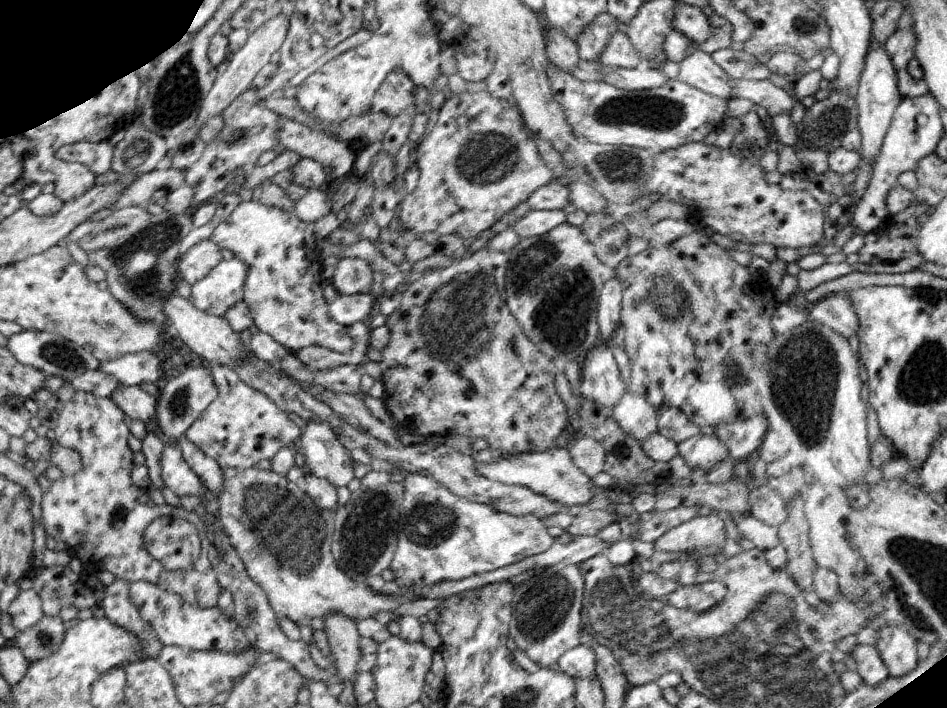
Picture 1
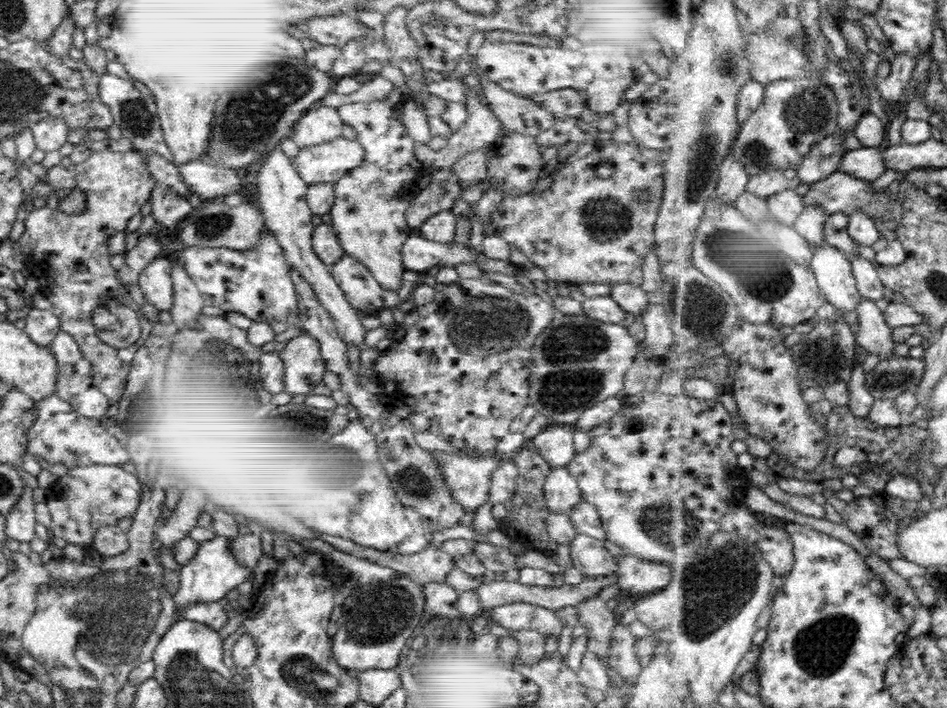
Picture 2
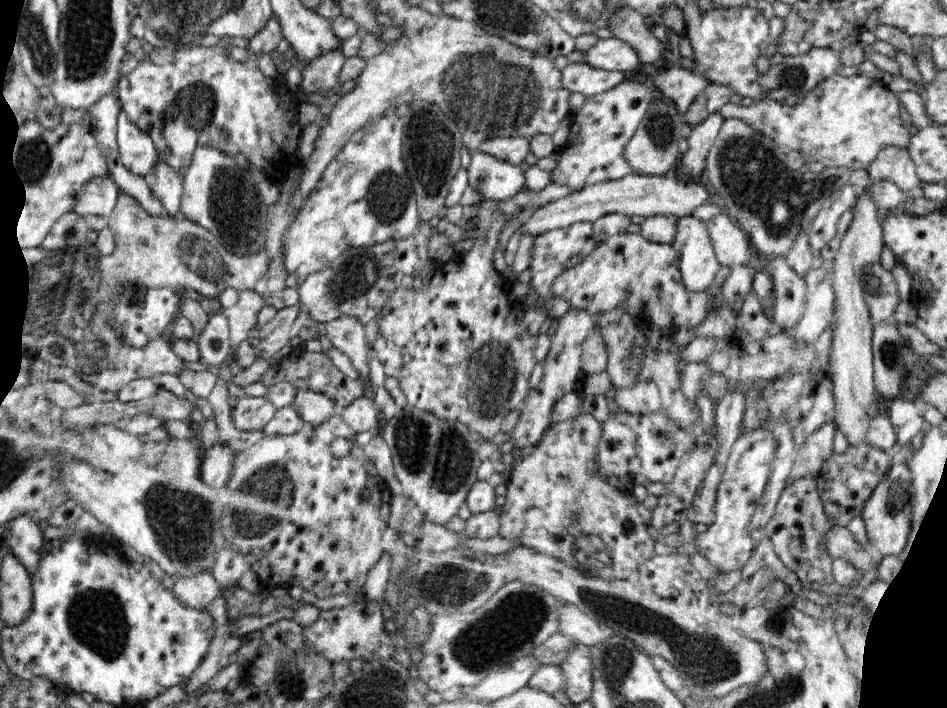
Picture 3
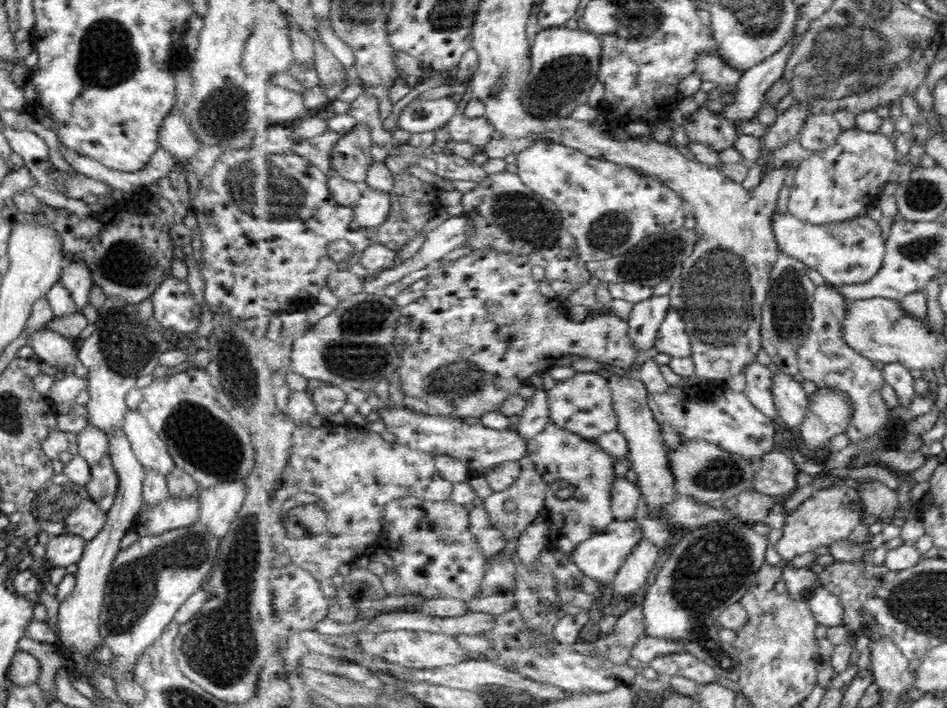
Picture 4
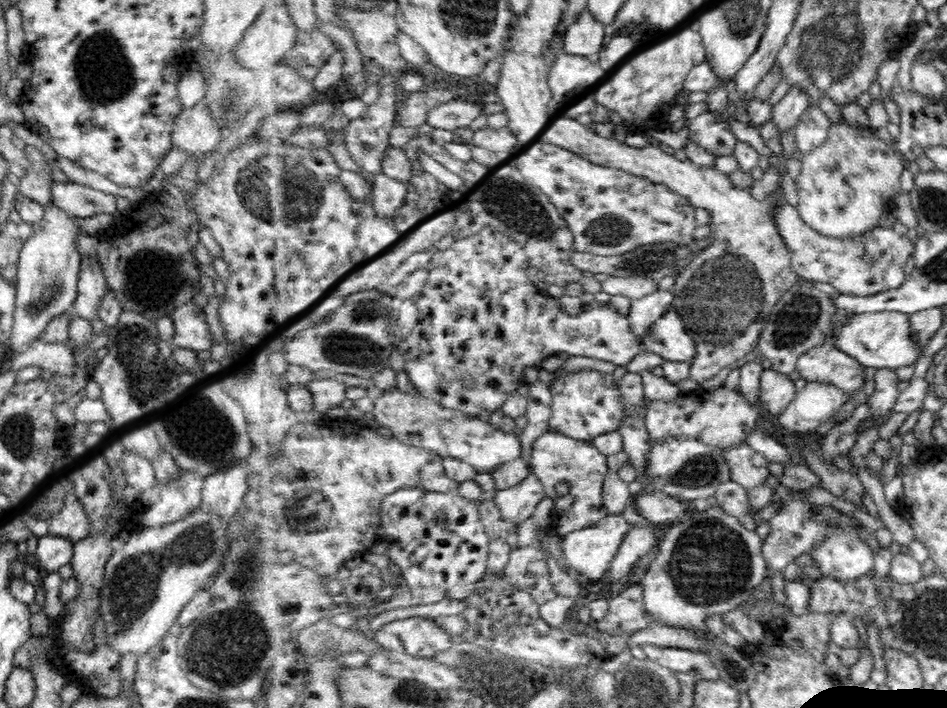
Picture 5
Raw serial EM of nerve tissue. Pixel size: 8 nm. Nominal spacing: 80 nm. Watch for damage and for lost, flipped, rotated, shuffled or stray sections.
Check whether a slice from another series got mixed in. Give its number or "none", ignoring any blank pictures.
none

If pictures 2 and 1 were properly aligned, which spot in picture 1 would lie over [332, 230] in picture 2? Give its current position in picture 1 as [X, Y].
[271, 335]

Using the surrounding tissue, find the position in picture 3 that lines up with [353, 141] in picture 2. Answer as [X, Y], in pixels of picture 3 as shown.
[709, 274]

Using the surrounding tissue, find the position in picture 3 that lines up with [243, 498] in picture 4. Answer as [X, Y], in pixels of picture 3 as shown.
[568, 599]

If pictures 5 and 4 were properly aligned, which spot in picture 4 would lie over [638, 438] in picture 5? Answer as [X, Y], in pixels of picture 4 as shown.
[644, 437]

